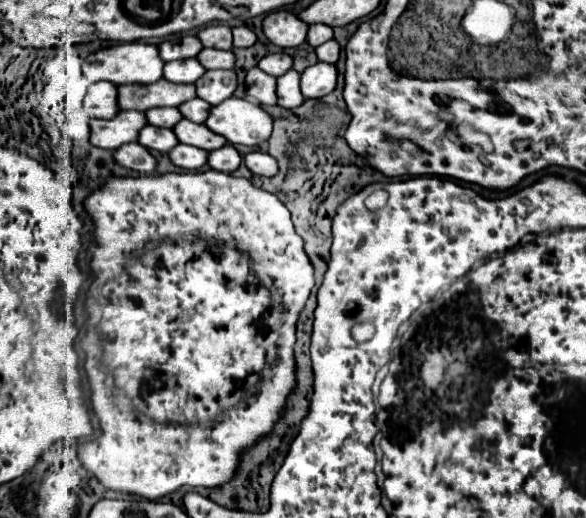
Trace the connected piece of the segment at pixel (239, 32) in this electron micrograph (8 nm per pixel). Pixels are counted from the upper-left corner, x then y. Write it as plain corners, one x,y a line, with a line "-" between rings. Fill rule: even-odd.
248,26
232,28
232,34
234,34
234,46
236,48
250,48
256,42
256,34

